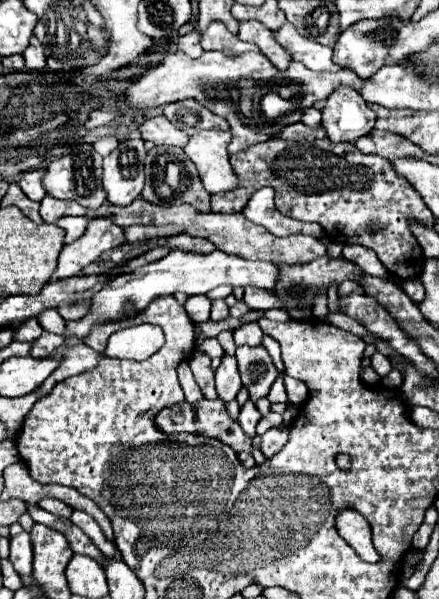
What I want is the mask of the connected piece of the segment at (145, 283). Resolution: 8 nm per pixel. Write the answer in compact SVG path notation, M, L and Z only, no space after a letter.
M175 249L161 261L149 263L145 267L139 267L135 271L123 273L113 277L95 297L91 303L91 313L79 321L67 323L67 331L75 333L79 339L85 339L85 335L91 331L93 323L97 321L111 321L111 319L123 319L123 307L135 305L137 311L143 311L155 297L161 295L173 295L177 291L183 291L185 295L205 295L207 291L219 287L219 285L231 285L231 287L259 287L273 291L279 281L279 267L273 263L263 261L247 261L239 259L239 255L227 255L225 251L215 249L213 253L191 253Z

